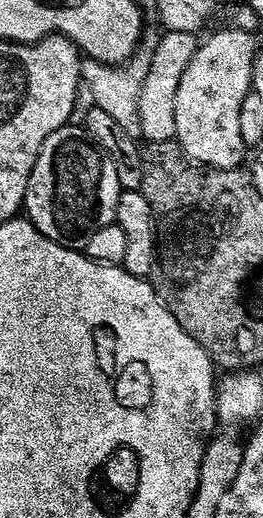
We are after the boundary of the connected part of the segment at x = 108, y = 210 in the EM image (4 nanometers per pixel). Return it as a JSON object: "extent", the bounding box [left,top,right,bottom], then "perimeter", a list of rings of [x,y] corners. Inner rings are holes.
{"extent":[22,123,121,250],"perimeter":[[[69,123],[46,135],[26,183],[22,209],[28,222],[46,239],[67,249],[83,250],[94,231],[115,222],[121,192],[110,155],[93,141],[83,124]]]}

